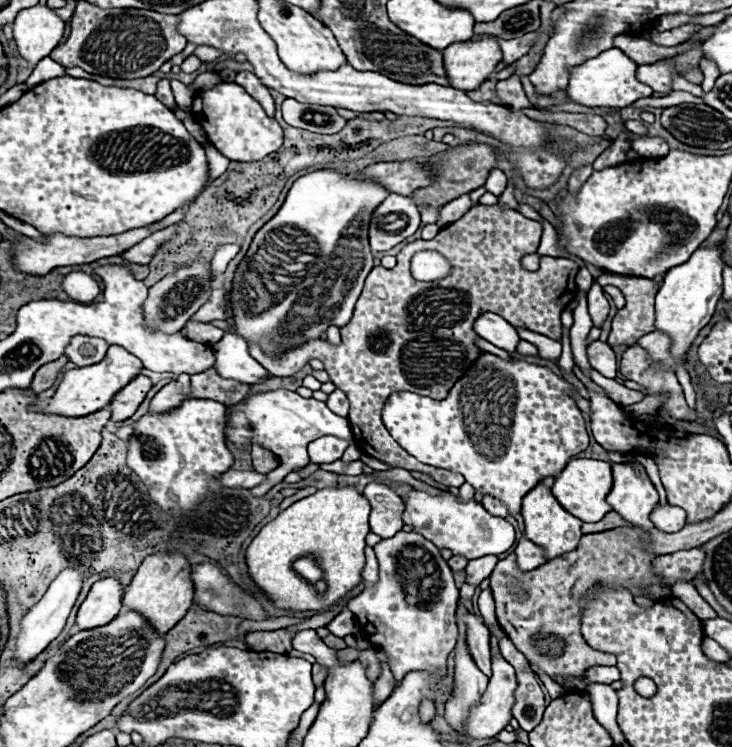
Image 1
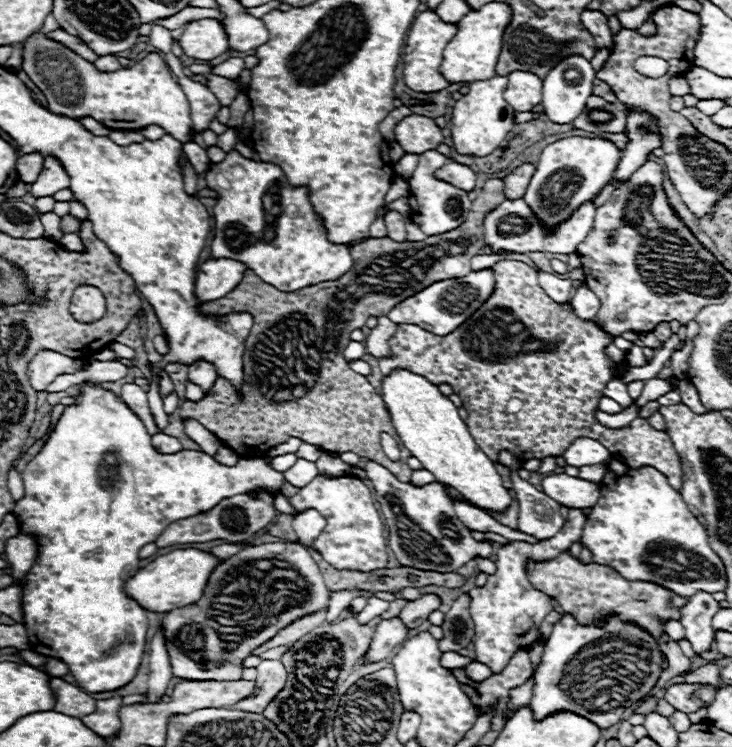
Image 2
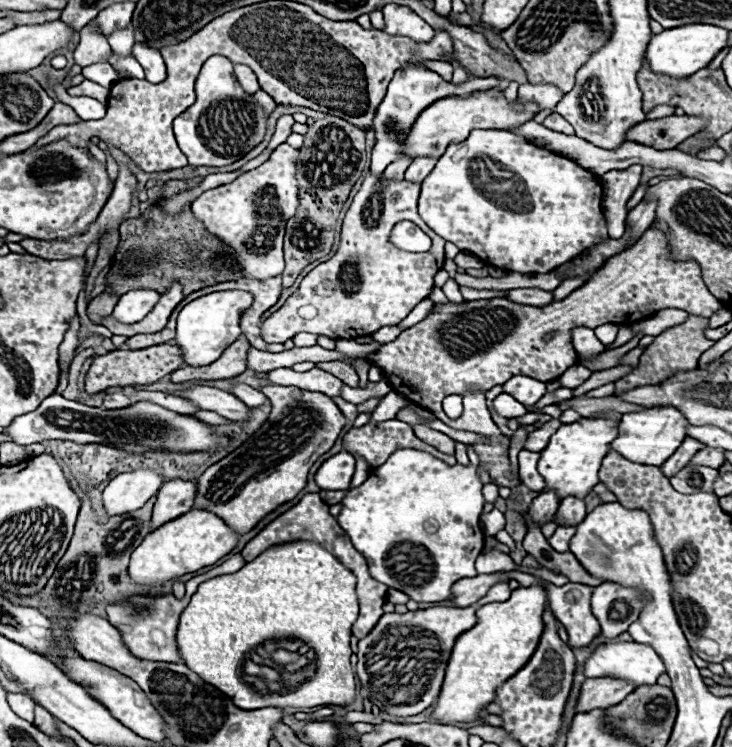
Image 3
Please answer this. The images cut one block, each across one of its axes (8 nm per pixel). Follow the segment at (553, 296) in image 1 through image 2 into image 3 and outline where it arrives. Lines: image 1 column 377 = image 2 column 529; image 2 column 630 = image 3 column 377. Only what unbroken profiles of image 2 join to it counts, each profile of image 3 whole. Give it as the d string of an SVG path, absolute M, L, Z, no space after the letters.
M386 420L368 424L366 428L352 428L343 437L343 449L364 458L370 468L380 466L394 450L400 448L422 450L422 440L418 440L412 428L400 420Z

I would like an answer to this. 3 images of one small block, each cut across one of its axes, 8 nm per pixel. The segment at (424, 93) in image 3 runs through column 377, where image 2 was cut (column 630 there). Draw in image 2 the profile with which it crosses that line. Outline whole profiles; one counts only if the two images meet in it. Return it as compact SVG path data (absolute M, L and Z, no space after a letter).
M628 112L626 132L628 132L630 142L628 142L624 156L618 162L618 168L612 176L612 180L620 180L620 182L624 182L636 168L640 168L648 160L648 154L654 148L662 146L660 136L656 132L656 126L648 114Z

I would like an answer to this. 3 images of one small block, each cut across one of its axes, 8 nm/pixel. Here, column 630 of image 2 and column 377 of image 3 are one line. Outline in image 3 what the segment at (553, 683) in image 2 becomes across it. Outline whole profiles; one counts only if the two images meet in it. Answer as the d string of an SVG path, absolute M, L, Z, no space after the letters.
M474 604L470 608L434 606L406 614L384 614L372 634L358 642L356 672L370 692L370 702L394 716L414 716L434 704L442 690L454 642L478 622L476 610Z

